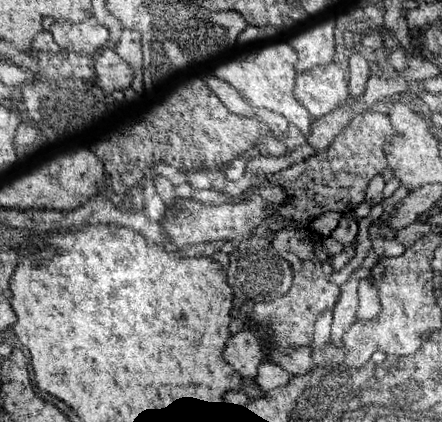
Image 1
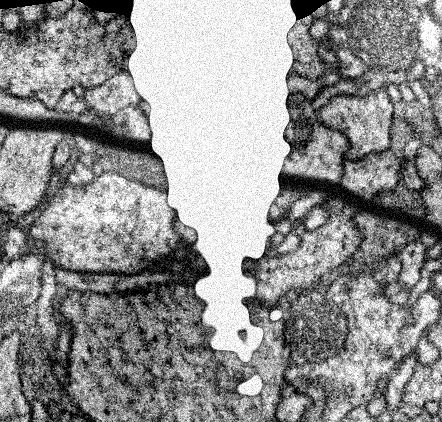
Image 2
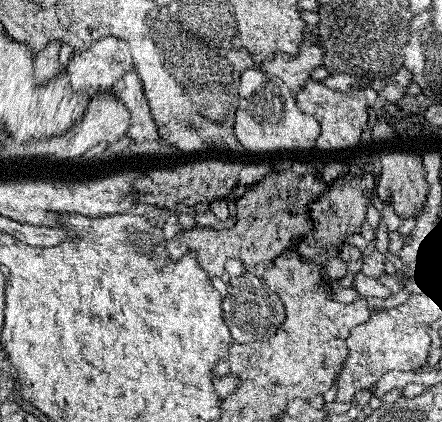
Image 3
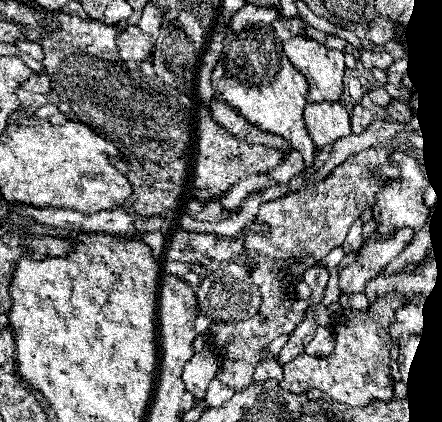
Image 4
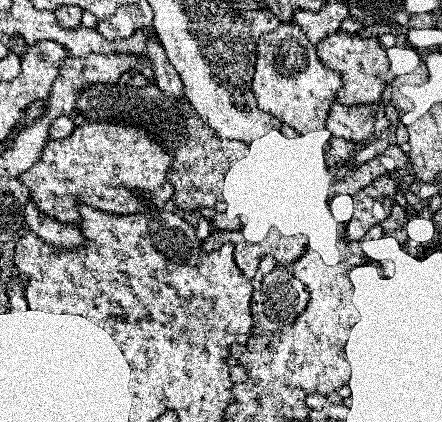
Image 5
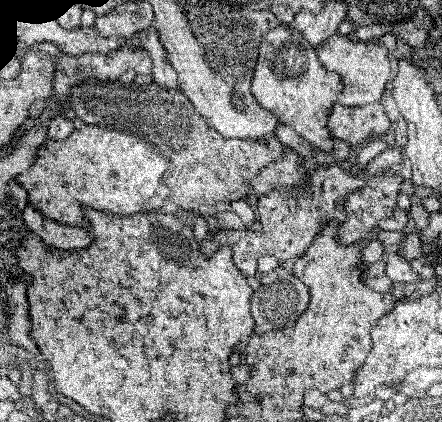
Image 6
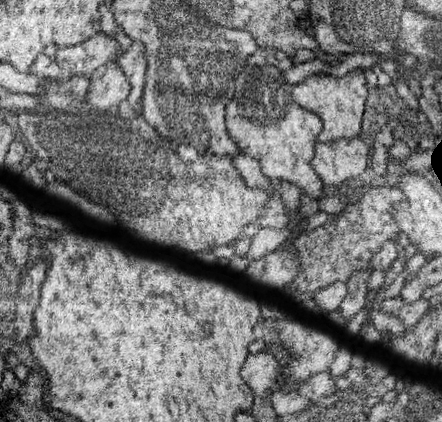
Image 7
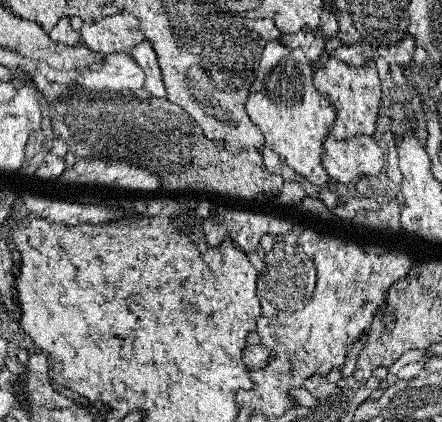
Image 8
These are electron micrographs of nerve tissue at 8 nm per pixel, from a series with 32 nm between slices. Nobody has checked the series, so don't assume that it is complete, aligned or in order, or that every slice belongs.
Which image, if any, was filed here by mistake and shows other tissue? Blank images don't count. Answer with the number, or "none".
none

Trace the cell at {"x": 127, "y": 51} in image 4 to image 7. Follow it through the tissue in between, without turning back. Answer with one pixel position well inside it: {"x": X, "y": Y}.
{"x": 108, "y": 88}

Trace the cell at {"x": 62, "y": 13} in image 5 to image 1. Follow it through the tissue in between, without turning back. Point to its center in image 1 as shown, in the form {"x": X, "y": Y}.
{"x": 44, "y": 42}

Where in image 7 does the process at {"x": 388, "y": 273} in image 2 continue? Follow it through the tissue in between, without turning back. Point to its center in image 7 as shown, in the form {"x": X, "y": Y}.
{"x": 331, "y": 298}

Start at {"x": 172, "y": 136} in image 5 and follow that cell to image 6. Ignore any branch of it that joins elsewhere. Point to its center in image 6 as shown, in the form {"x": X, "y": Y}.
{"x": 204, "y": 169}

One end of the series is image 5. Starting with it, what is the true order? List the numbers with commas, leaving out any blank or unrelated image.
5, 6, 3, 8, 2, 7, 1, 4

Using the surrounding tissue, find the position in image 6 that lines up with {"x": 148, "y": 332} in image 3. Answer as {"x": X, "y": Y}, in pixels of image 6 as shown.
{"x": 178, "y": 329}

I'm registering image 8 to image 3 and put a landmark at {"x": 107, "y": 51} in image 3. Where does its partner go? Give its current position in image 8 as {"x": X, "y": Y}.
{"x": 118, "y": 26}

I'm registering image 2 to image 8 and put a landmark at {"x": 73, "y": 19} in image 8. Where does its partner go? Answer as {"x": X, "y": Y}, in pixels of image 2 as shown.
{"x": 76, "y": 89}

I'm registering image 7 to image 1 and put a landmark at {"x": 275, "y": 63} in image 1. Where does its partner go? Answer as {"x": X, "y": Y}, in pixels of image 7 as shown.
{"x": 298, "y": 133}

